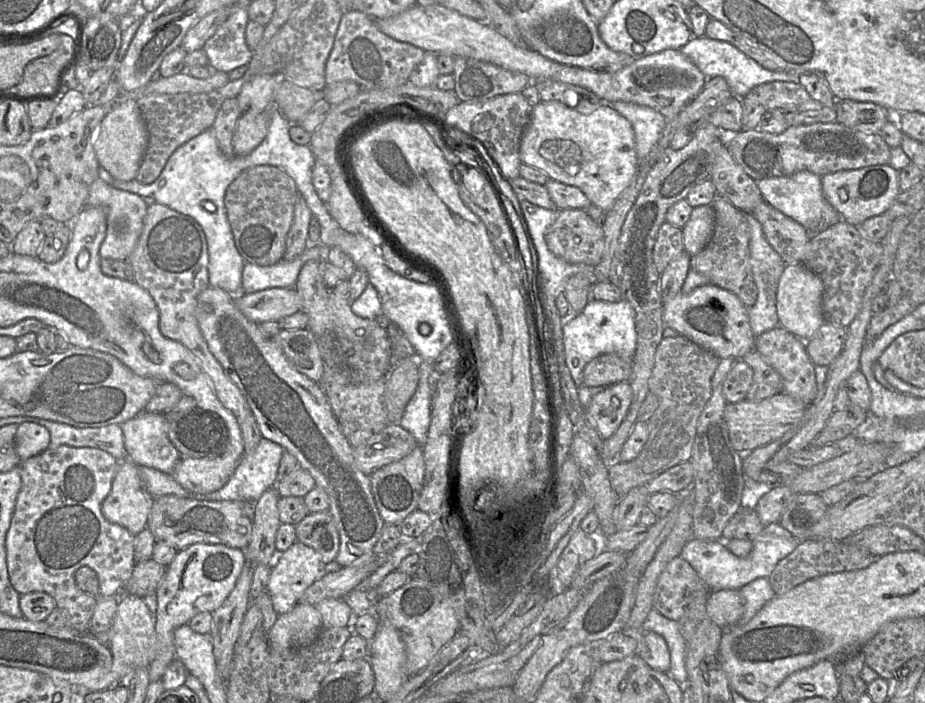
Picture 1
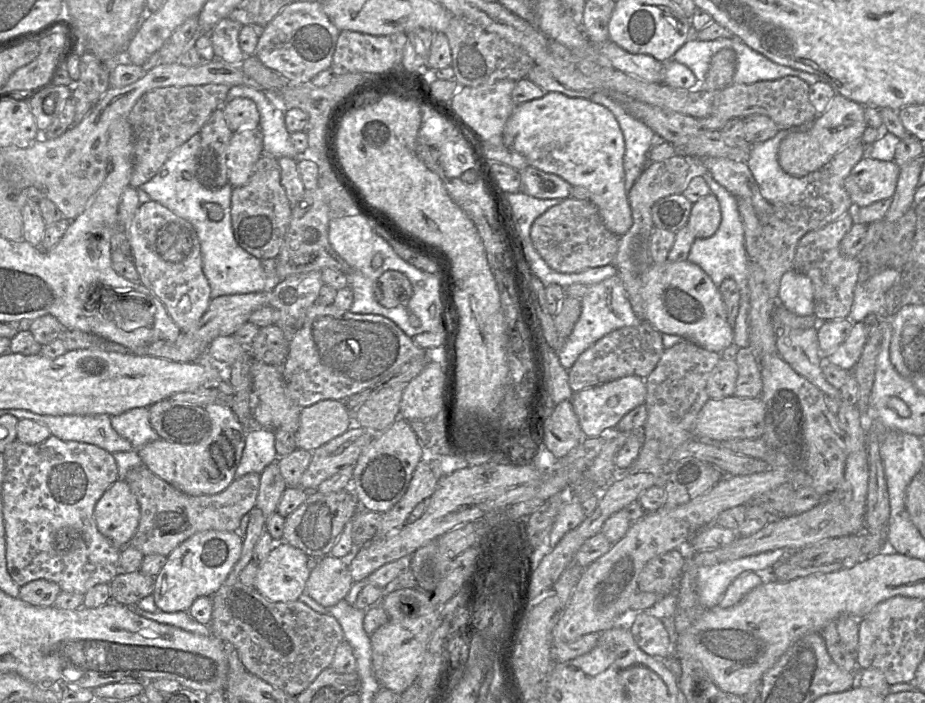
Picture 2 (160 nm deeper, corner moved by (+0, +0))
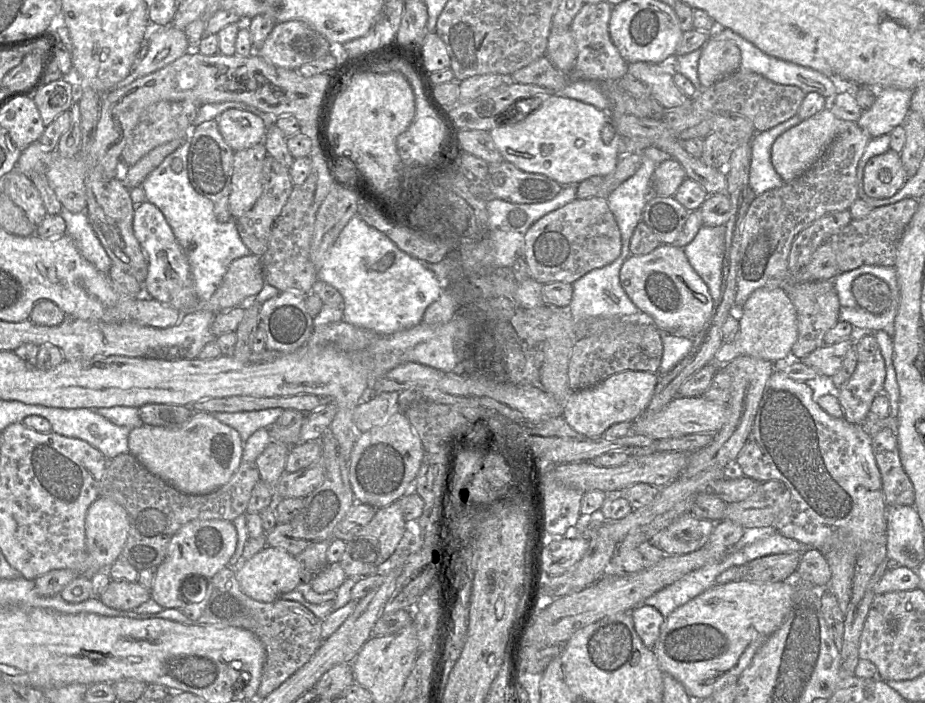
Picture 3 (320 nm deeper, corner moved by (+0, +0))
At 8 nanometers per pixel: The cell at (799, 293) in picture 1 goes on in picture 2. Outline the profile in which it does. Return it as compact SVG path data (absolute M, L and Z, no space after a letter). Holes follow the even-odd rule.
M794 268L788 270L780 280L778 303L796 315L813 315L814 290L812 281Z

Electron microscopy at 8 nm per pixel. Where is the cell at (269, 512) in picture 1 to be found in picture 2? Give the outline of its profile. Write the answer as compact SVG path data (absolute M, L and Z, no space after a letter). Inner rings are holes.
M277 461L268 465L260 474L260 488L255 507L262 511L266 519L277 511L287 487Z

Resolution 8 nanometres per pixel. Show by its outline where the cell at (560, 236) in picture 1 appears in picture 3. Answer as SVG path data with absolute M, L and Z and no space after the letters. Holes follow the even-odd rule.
M606 198L575 199L536 221L525 235L525 260L530 277L541 284L574 283L589 271L615 261L622 249L621 233Z

